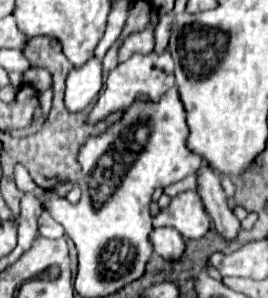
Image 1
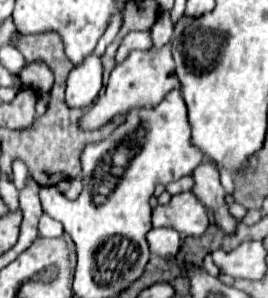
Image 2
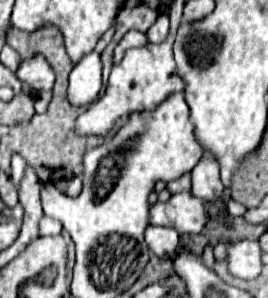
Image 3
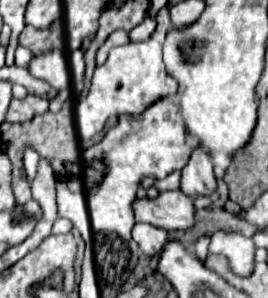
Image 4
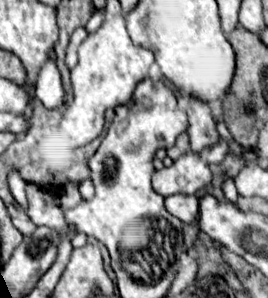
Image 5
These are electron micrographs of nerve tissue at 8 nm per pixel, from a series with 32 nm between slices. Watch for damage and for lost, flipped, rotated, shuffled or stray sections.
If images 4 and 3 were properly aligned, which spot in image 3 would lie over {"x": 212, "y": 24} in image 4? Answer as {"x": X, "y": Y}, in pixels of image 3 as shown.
{"x": 221, "y": 24}

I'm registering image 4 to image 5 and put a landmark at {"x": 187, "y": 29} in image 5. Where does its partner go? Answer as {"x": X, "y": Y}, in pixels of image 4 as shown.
{"x": 222, "y": 74}

